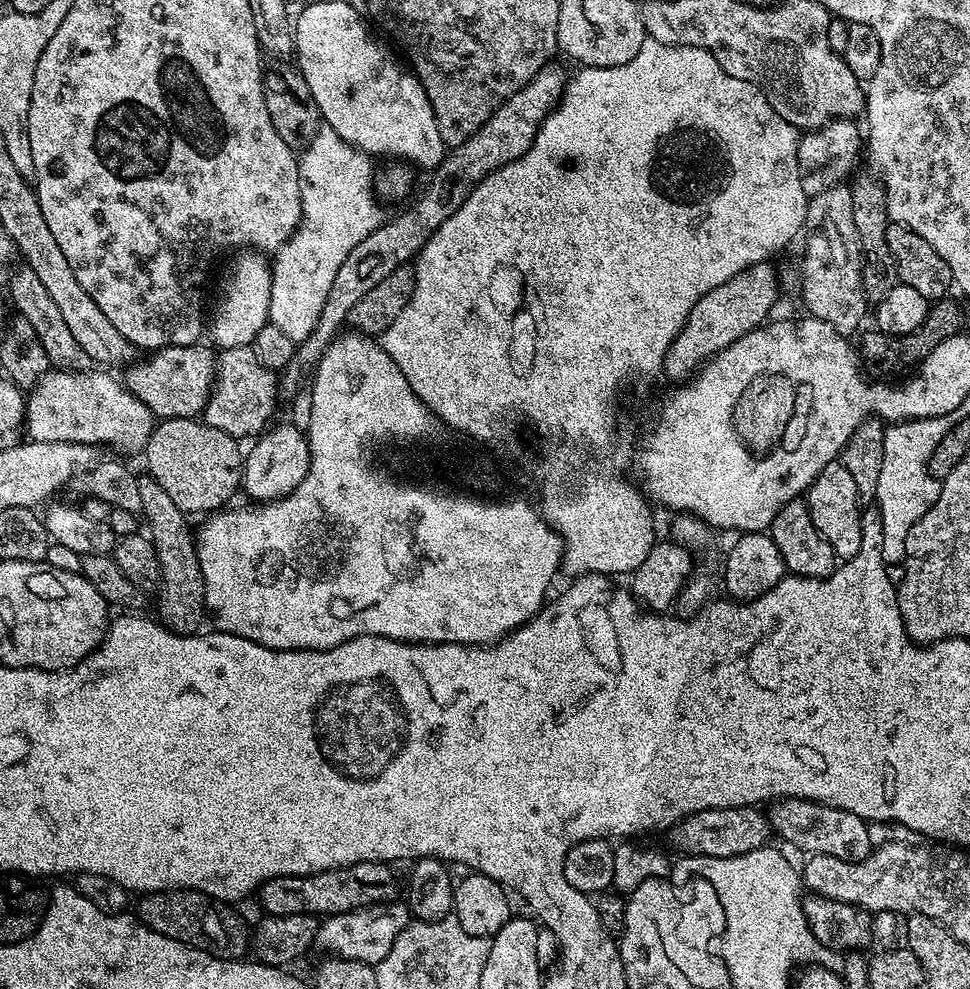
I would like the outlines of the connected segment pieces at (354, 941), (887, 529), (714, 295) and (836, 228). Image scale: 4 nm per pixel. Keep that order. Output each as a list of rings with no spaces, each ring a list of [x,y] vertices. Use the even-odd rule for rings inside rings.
[[[389,902],[372,904],[368,908],[356,908],[353,912],[343,912],[321,919],[320,929],[316,935],[315,947],[321,948],[328,956],[340,956],[344,960],[353,960],[363,964],[377,965],[390,954],[394,938],[410,923],[407,903]]]
[[[942,414],[934,418],[903,420],[892,422],[885,427],[882,442],[882,471],[878,477],[878,486],[874,497],[875,507],[882,516],[882,550],[885,561],[899,564],[904,559],[904,543],[906,534],[910,534],[910,526],[938,502],[941,481],[928,473],[930,454],[934,454],[934,446],[950,434],[954,423],[953,414]]]
[[[772,262],[750,266],[734,274],[734,278],[722,282],[722,286],[714,286],[710,294],[694,302],[682,330],[664,352],[662,372],[676,380],[672,382],[687,381],[701,365],[717,356],[727,344],[765,323],[773,315],[772,307],[776,304],[779,292],[780,280],[776,277],[776,268]]]
[[[836,184],[811,197],[804,228],[804,265],[800,268],[803,311],[816,320],[826,322],[840,336],[851,337],[851,332],[863,322],[864,311],[870,308],[862,286],[862,260],[858,230],[854,230],[851,187]]]

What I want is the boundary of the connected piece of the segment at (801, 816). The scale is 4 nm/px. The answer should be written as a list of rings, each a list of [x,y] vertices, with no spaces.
[[[780,798],[767,809],[768,822],[772,831],[788,844],[801,848],[804,854],[833,856],[843,860],[865,860],[872,853],[872,843],[868,833],[869,821],[858,818],[846,810],[826,806],[809,800],[789,800]]]

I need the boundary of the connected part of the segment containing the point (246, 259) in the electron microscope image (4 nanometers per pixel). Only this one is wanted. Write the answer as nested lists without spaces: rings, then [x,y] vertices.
[[[240,250],[235,253],[232,265],[224,276],[224,285],[220,288],[220,301],[216,304],[216,313],[210,316],[211,343],[217,349],[249,346],[256,339],[258,330],[269,323],[270,282],[272,281],[271,263],[255,250]]]

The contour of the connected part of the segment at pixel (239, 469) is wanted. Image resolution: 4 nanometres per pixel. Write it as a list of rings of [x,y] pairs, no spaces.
[[[174,418],[173,420],[160,420],[152,429],[152,437],[149,438],[142,456],[148,459],[147,471],[170,494],[170,499],[174,501],[174,506],[182,510],[185,514],[192,512],[204,512],[212,514],[223,509],[229,503],[235,492],[239,493],[244,479],[244,457],[245,453],[240,452],[237,437],[226,434],[214,426],[204,423],[203,419]]]

